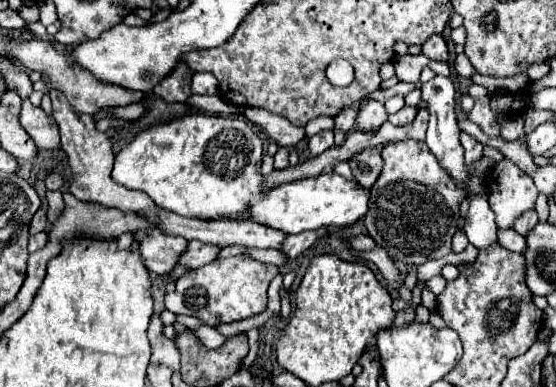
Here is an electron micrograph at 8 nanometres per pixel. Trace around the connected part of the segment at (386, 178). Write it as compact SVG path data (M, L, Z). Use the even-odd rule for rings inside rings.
M400 140L382 148L384 170L370 190L364 226L368 236L382 246L388 256L408 266L420 266L428 260L450 254L450 240L456 232L460 212L458 204L466 198L452 178L438 166L426 142Z

